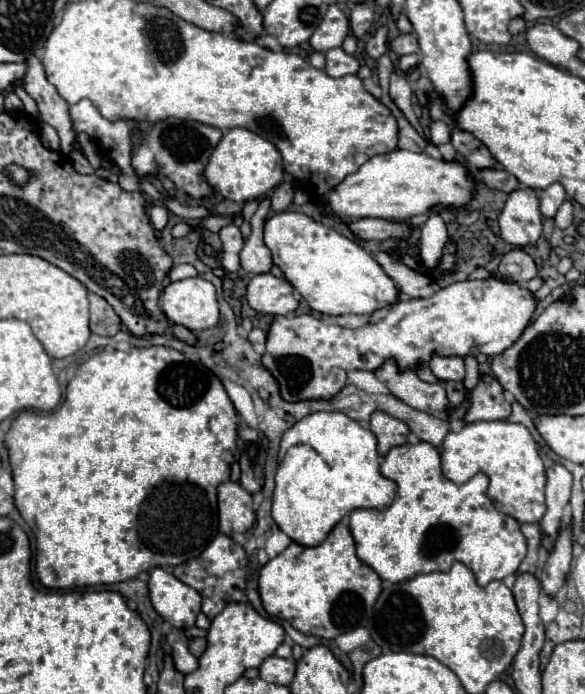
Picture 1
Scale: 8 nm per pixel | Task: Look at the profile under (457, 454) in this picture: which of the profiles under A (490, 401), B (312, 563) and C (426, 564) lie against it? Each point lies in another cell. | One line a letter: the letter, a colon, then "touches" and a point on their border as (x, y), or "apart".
A: touches (485, 420)
B: apart
C: touches (486, 491)

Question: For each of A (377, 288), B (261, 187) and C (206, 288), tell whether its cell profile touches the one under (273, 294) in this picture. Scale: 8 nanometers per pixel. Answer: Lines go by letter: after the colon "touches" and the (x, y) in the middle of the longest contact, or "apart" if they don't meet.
A: touches (291, 284)
B: apart
C: apart

